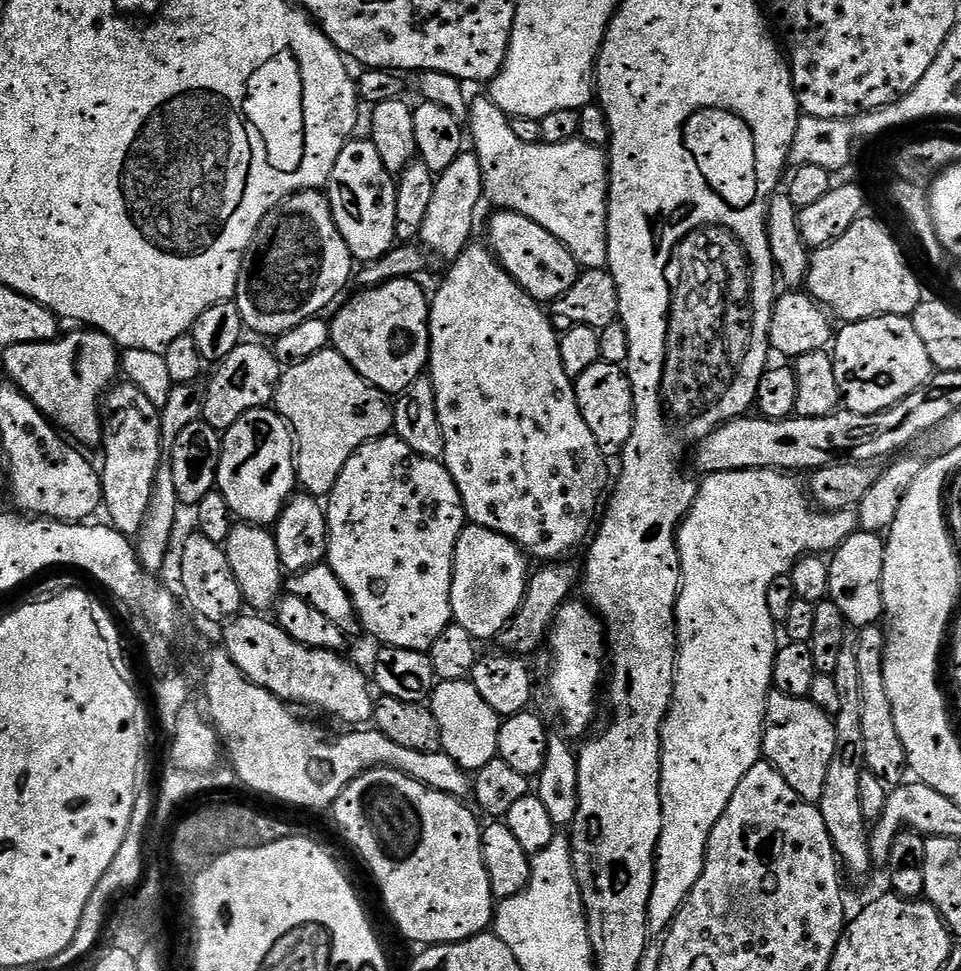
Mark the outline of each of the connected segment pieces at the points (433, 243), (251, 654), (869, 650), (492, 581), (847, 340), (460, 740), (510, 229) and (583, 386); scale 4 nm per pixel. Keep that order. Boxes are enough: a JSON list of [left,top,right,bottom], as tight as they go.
[[418,151,484,262],[222,614,374,726],[854,624,909,786],[452,523,529,642],[830,316,934,414],[430,679,502,774],[487,210,578,302],[574,359,634,457]]

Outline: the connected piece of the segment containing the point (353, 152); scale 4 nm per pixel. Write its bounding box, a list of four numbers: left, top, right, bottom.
[326,138,397,262]

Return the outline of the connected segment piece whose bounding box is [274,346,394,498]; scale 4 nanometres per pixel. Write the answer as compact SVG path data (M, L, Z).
M331 346L306 358L306 362L291 365L281 375L274 408L292 430L299 487L317 498L331 494L338 474L363 444L389 435L394 428L393 401L361 378Z

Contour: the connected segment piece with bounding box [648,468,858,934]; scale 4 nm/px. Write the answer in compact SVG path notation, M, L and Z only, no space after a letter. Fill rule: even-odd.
M755 468L741 472L714 472L705 475L699 481L696 490L696 501L692 503L688 515L680 521L676 534L676 545L680 551L680 596L676 600L676 681L672 695L672 708L664 720L660 735L660 801L662 802L662 834L656 847L656 862L652 877L652 893L648 903L648 927L653 933L663 934L668 925L680 912L686 902L690 890L694 890L694 882L704 869L704 855L708 849L708 839L712 827L722 818L726 806L730 806L730 798L734 798L734 790L738 790L738 782L746 778L746 770L762 759L764 750L764 723L766 722L766 706L768 694L773 691L772 671L778 641L778 624L770 614L770 606L766 606L766 590L770 590L770 582L774 578L789 575L796 561L809 554L828 554L840 547L840 543L858 531L857 513L826 512L814 506L809 493L799 484L795 475L777 472L774 468Z

